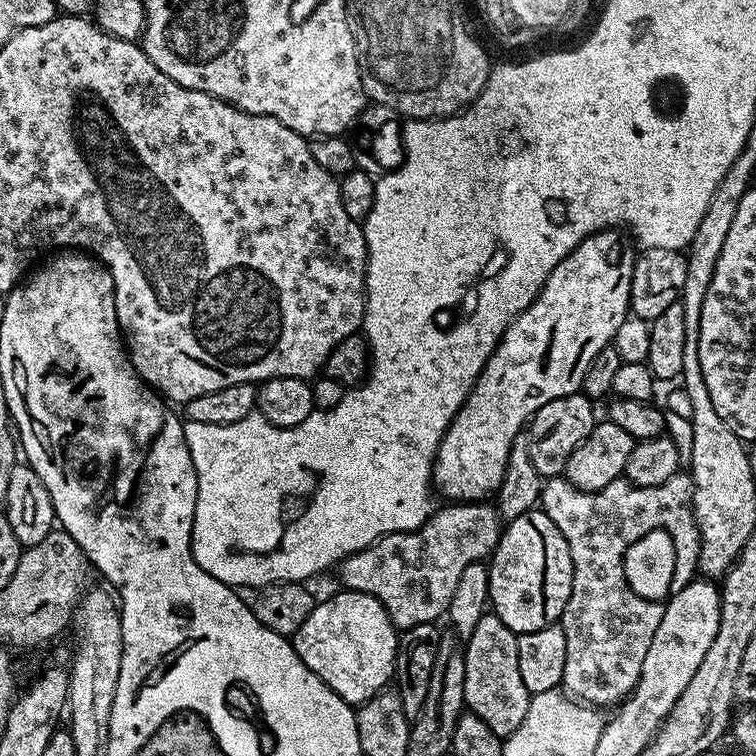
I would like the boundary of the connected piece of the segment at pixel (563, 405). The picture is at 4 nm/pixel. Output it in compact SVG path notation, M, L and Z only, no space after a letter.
M578 391L546 402L542 410L533 414L526 425L526 435L534 470L538 470L541 478L563 477L564 467L570 454L574 454L574 450L578 450L578 446L586 442L586 438L598 422L596 408L597 405L589 396L585 396L583 391Z

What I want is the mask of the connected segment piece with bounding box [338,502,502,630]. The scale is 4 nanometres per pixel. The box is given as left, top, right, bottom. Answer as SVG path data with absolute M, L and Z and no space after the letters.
M448 502L445 508L437 507L432 513L432 517L426 521L418 530L413 532L395 532L389 536L384 536L380 540L376 540L369 548L363 548L360 552L355 552L349 556L345 556L338 565L338 573L340 572L340 580L345 589L350 592L361 592L362 594L370 594L374 598L378 598L378 602L382 602L382 606L386 610L386 614L392 619L392 624L398 630L413 628L414 626L422 626L423 624L436 624L439 616L443 617L447 613L450 606L450 600L457 589L458 582L461 581L461 575L466 566L471 563L484 562L491 557L496 551L496 544L500 541L502 531L502 521L500 513L496 511L495 503L492 502Z

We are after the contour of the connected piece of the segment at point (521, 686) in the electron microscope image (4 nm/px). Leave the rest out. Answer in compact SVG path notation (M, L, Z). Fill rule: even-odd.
M486 614L479 619L478 626L464 644L464 703L467 711L482 718L482 722L486 722L486 726L490 726L490 730L494 730L494 734L501 738L514 734L514 730L522 725L530 697L526 682L522 682L522 673L518 671L516 637L517 633L512 632L502 618Z

